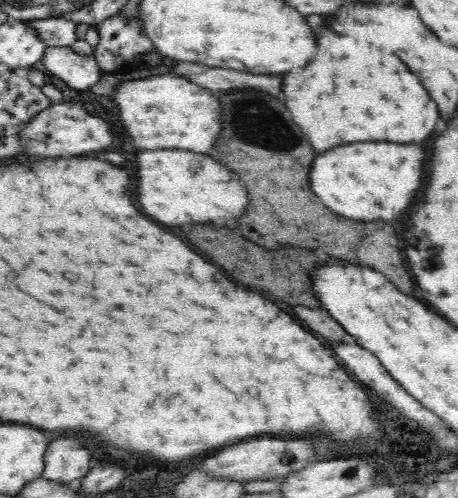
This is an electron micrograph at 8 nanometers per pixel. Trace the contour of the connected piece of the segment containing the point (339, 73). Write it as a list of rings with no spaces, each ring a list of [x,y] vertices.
[[[320,31],[320,57],[308,65],[308,69],[300,69],[300,73],[288,73],[288,77],[284,77],[284,93],[286,93],[286,105],[292,111],[294,121],[302,127],[306,139],[312,143],[312,147],[316,151],[328,151],[332,147],[338,145],[346,145],[346,143],[356,143],[356,141],[394,141],[394,143],[422,143],[428,137],[432,137],[432,133],[436,131],[436,123],[440,119],[438,107],[436,103],[428,97],[426,89],[420,85],[420,79],[406,67],[404,61],[400,61],[400,57],[396,57],[394,53],[386,53],[384,49],[376,51],[372,43],[366,43],[362,47],[362,43],[358,43],[358,47],[352,45],[350,37],[340,37],[336,35],[336,31]]]

